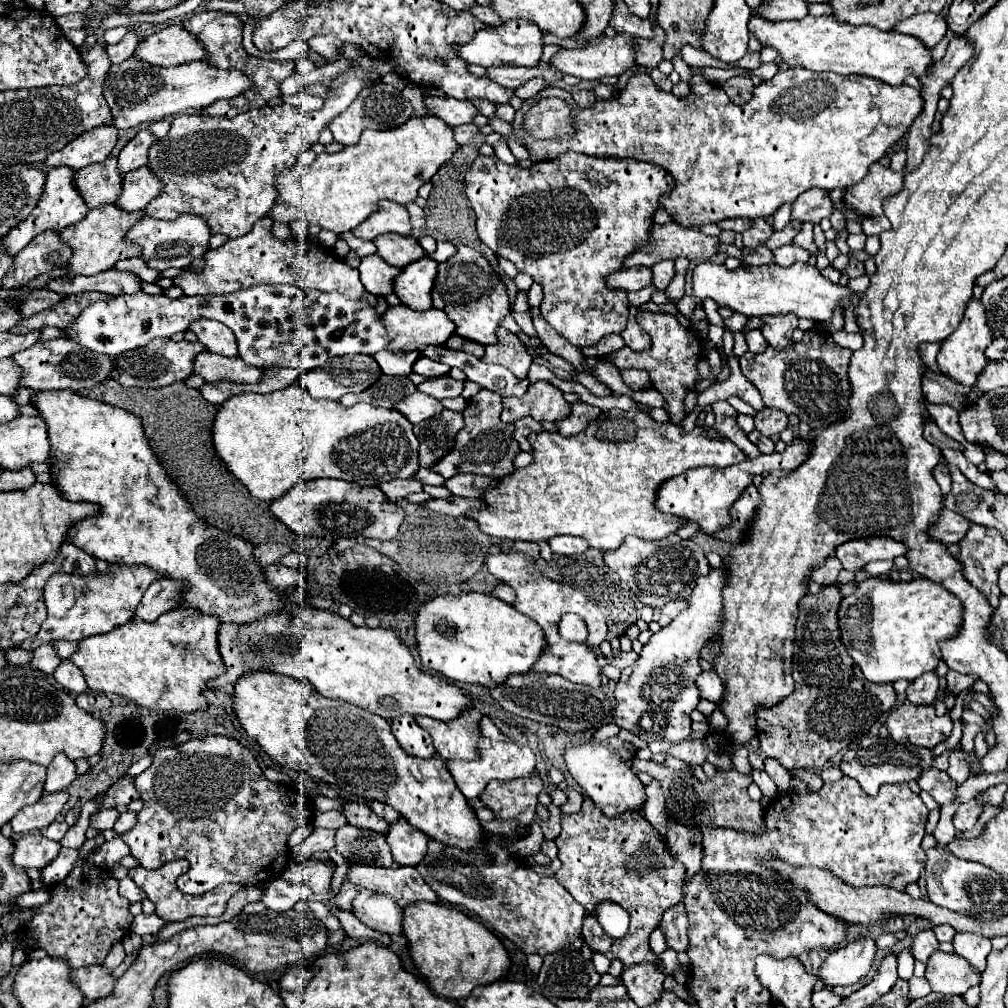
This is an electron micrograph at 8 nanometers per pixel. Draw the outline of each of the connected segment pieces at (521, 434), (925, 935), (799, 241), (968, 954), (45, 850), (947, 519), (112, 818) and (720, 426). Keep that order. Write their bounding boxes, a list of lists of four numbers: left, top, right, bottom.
[[513,416,543,452],[911,930,939,962],[793,222,817,256],[953,934,991,972],[13,834,61,870],[927,508,971,544],[91,808,119,830],[711,400,741,440]]

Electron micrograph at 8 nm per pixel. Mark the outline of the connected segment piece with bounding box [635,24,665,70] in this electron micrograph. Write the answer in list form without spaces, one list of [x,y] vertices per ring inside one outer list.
[[[655,24],[655,38],[653,40],[639,40],[637,46],[637,64],[645,68],[657,68],[663,60],[663,44],[665,44],[665,30]]]

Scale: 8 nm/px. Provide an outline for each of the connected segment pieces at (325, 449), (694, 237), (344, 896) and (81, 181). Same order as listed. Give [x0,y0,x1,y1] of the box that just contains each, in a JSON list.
[[213,382,419,500],[625,222,719,266],[333,864,437,910],[75,156,123,208]]

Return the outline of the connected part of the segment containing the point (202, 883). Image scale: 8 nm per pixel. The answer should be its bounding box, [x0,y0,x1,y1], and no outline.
[123,736,313,894]

